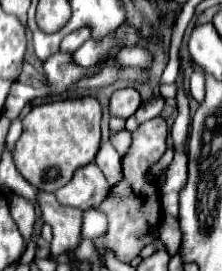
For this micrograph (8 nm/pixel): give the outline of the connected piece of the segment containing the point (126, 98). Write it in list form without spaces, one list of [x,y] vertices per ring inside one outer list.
[[[124,87],[112,93],[110,97],[110,113],[118,115],[118,117],[130,117],[136,113],[136,109],[140,107],[142,97],[138,93],[138,89],[134,87]]]

